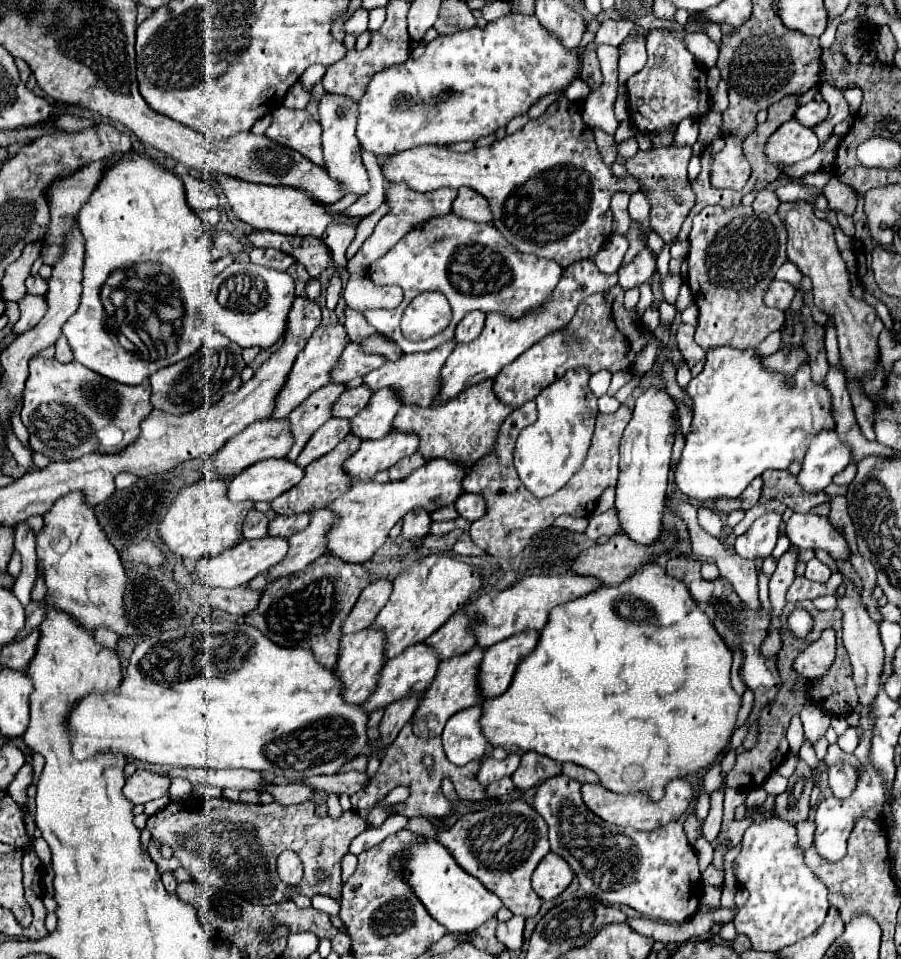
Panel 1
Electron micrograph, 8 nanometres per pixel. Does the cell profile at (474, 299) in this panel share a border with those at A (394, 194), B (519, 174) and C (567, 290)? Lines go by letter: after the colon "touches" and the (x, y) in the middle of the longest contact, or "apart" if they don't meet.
A: touches (388, 249)
B: touches (525, 252)
C: touches (531, 308)

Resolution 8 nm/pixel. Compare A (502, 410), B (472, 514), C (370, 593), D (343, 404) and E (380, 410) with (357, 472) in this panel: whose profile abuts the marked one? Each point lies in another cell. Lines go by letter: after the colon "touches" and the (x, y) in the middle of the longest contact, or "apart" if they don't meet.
A: touches (409, 432)
B: apart
C: apart
D: apart
E: touches (377, 438)

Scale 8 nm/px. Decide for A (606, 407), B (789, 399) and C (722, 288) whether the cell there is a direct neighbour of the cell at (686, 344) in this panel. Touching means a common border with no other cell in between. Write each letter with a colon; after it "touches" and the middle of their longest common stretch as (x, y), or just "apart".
A: apart
B: touches (703, 366)
C: touches (697, 342)

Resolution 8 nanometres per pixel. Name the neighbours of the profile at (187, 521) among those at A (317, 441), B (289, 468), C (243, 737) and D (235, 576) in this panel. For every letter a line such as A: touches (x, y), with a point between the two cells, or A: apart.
A: apart
B: touches (236, 501)
C: apart
D: touches (221, 552)

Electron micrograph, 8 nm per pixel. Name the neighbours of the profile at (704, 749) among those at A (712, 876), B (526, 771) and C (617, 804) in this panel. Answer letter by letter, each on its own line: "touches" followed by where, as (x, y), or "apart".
A: apart
B: touches (543, 755)
C: touches (639, 793)

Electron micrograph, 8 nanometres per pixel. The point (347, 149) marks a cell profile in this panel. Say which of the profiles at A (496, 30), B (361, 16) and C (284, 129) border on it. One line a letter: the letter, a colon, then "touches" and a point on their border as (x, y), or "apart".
A: touches (356, 125)
B: apart
C: touches (320, 141)

